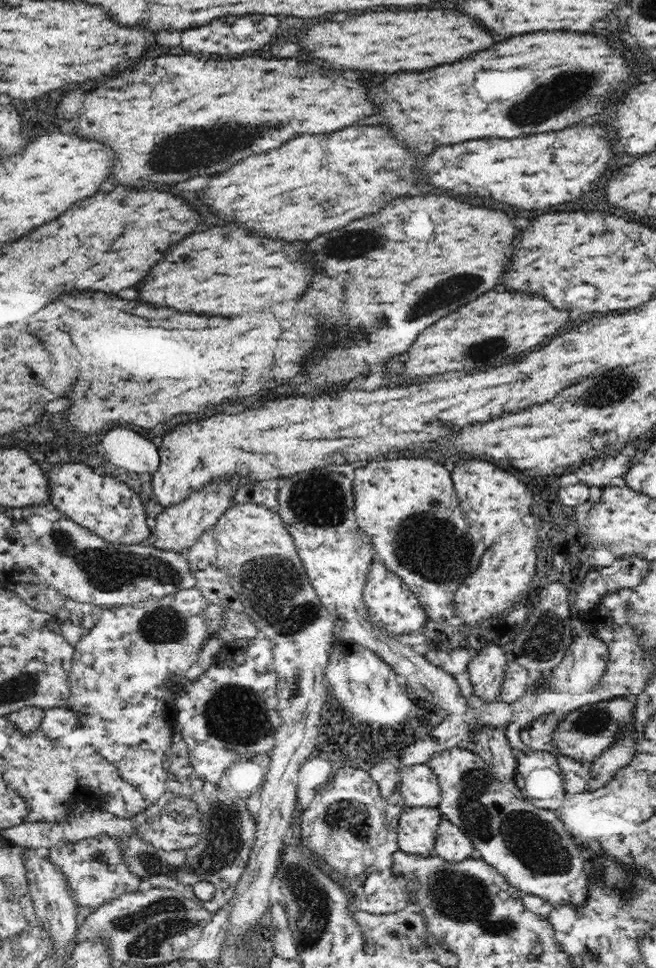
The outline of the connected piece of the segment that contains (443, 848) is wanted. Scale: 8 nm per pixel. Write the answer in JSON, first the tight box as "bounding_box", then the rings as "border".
{"bounding_box":[433,818,477,863],"border":[[[444,818],[439,824],[433,855],[453,863],[462,863],[468,857],[476,858],[477,852],[471,837],[451,820]]]}

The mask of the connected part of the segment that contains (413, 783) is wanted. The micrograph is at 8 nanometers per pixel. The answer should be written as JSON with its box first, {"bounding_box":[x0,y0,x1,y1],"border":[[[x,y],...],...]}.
{"bounding_box":[398,763,442,807],"border":[[[427,763],[410,764],[402,768],[398,778],[398,790],[404,807],[440,804],[442,788],[436,774]]]}

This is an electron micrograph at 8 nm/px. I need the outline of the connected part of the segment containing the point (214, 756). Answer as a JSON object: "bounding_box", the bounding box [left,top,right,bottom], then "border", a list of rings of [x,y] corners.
{"bounding_box":[176,636,281,783],"border":[[[259,636],[225,644],[205,674],[197,681],[186,682],[178,696],[176,722],[180,722],[181,735],[187,744],[197,781],[227,783],[232,780],[238,764],[272,752],[273,736],[281,724],[277,681],[270,642]]]}

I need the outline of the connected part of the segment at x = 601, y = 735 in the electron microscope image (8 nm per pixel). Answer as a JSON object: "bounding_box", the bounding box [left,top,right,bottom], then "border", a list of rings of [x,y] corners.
{"bounding_box":[549,697,635,762],"border":[[[618,697],[612,701],[582,706],[574,712],[571,711],[557,722],[556,728],[549,735],[552,739],[552,746],[558,753],[593,762],[597,756],[600,756],[601,752],[604,752],[612,744],[620,724],[632,720],[634,713],[635,700],[632,698]]]}

